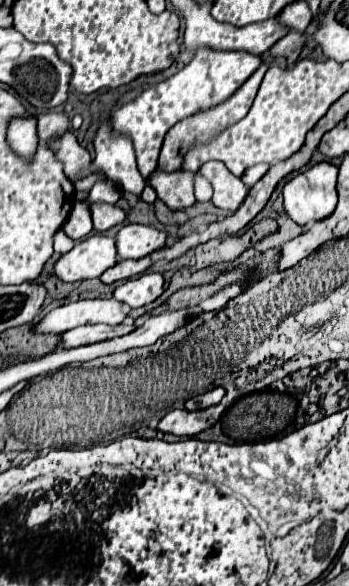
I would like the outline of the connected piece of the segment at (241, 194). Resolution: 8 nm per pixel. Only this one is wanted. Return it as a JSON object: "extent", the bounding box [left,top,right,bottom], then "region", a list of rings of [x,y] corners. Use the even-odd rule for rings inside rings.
{"extent":[201,162,249,212],"region":[[[207,162],[201,168],[201,174],[211,182],[213,188],[211,201],[216,207],[235,212],[243,204],[249,188],[237,176],[233,176],[225,168],[225,164]]]}

